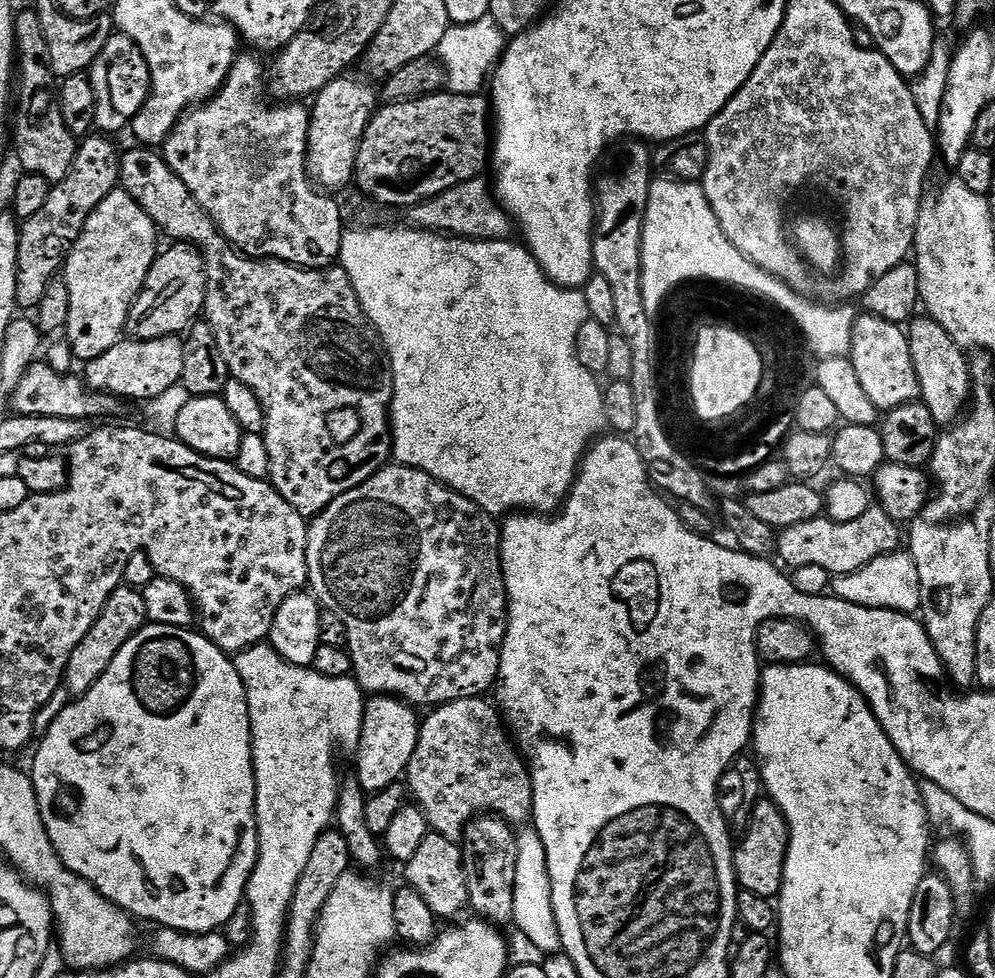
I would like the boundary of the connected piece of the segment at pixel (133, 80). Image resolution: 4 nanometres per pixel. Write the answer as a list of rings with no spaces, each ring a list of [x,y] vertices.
[[[114,34],[102,46],[102,54],[92,63],[90,69],[94,94],[96,95],[95,127],[104,134],[116,134],[129,127],[132,119],[142,110],[152,91],[152,75],[140,47],[130,37]]]

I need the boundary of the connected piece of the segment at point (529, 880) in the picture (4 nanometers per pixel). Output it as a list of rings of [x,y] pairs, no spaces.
[[[524,830],[516,837],[518,846],[518,866],[514,876],[514,914],[515,927],[526,934],[538,949],[546,954],[556,954],[561,951],[560,931],[552,905],[552,883],[548,873],[546,846],[542,846],[542,838],[535,830]]]

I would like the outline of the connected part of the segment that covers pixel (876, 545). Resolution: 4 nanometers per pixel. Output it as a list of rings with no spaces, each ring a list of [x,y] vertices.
[[[879,506],[869,507],[868,512],[862,514],[860,518],[855,518],[850,522],[838,522],[829,518],[817,518],[810,522],[798,522],[798,526],[790,526],[779,533],[776,542],[776,551],[779,559],[784,559],[789,564],[789,569],[795,570],[802,566],[822,566],[833,577],[850,575],[854,570],[862,570],[874,558],[887,556],[890,552],[895,552],[902,544],[902,528],[897,521],[890,519],[883,508]]]

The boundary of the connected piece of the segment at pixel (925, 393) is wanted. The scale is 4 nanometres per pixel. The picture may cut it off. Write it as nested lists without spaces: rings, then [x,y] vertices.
[[[913,319],[906,328],[910,358],[914,358],[914,374],[918,374],[920,400],[928,407],[930,414],[934,414],[937,425],[951,426],[961,419],[970,404],[970,360],[965,349],[955,344],[936,320],[920,319]]]

